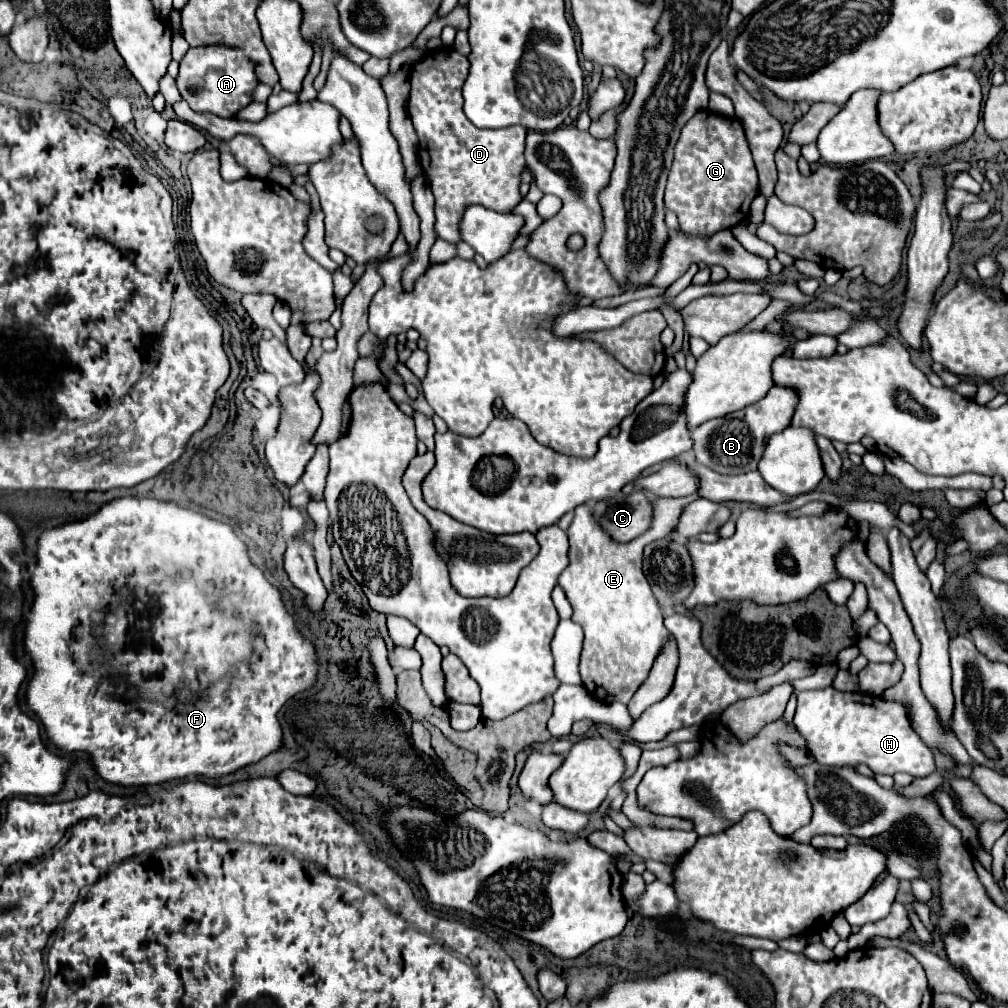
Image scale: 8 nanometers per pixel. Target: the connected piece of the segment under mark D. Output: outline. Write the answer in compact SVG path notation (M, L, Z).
M440 48L428 52L410 72L410 100L408 114L420 138L418 156L422 170L430 182L436 198L436 234L457 244L457 256L465 260L476 254L466 243L460 242L458 222L468 204L482 204L496 212L510 212L520 200L520 172L524 162L524 126L508 126L498 130L480 130L464 116L462 84L468 76L470 62L454 48Z

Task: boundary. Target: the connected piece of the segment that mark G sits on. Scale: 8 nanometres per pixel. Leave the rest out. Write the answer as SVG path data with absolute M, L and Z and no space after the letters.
M706 110L696 112L682 128L682 134L674 146L674 162L668 174L668 184L664 194L664 206L678 216L680 230L688 236L708 238L718 230L732 228L736 226L736 222L748 216L750 202L754 200L756 194L758 194L758 176L742 124L736 118L724 118Z

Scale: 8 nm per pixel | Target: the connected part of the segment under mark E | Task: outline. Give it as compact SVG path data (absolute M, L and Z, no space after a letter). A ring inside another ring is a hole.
M698 496L656 498L652 532L644 532L626 544L608 540L592 518L588 504L576 508L574 520L568 528L570 564L560 574L558 584L574 608L572 620L584 630L584 648L580 654L582 684L588 694L600 698L602 702L628 704L640 684L648 678L656 656L670 640L670 632L662 624L660 606L642 574L642 550L650 542L666 538L678 520L682 506L694 498Z

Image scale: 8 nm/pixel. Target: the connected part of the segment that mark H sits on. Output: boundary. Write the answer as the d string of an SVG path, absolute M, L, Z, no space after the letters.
M828 686L824 690L805 690L797 694L797 707L793 723L806 740L806 750L822 766L856 768L858 764L866 764L874 774L892 776L896 772L908 772L914 778L924 778L936 770L934 752L912 730L910 718L908 718L908 708L902 702L884 700L880 696L868 696L868 700L866 700L860 692L840 692L832 686Z

